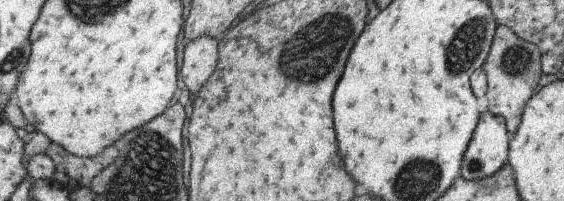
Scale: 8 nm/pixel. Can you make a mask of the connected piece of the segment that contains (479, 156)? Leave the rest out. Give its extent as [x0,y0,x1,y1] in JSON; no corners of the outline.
[459,110,511,180]

